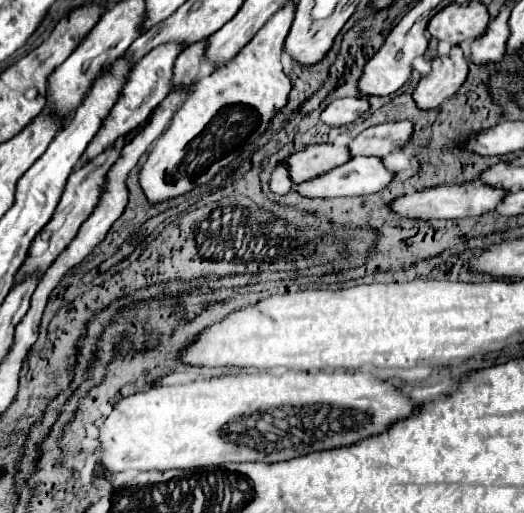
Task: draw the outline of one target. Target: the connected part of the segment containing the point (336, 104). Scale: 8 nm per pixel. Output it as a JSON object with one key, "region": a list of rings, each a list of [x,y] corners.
{"region":[[[346,97],[346,99],[334,99],[322,113],[320,121],[324,125],[348,125],[356,121],[362,113],[368,111],[368,101],[360,97]]]}

